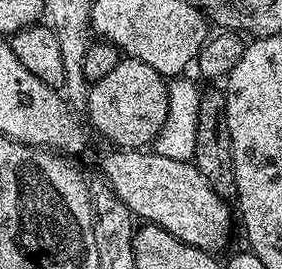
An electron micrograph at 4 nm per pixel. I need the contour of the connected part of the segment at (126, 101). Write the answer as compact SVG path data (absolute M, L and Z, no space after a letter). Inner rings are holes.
M130 58L120 59L117 66L105 78L90 85L86 118L119 150L143 150L154 145L161 126L165 126L165 114L169 114L167 97L168 81L153 66Z

